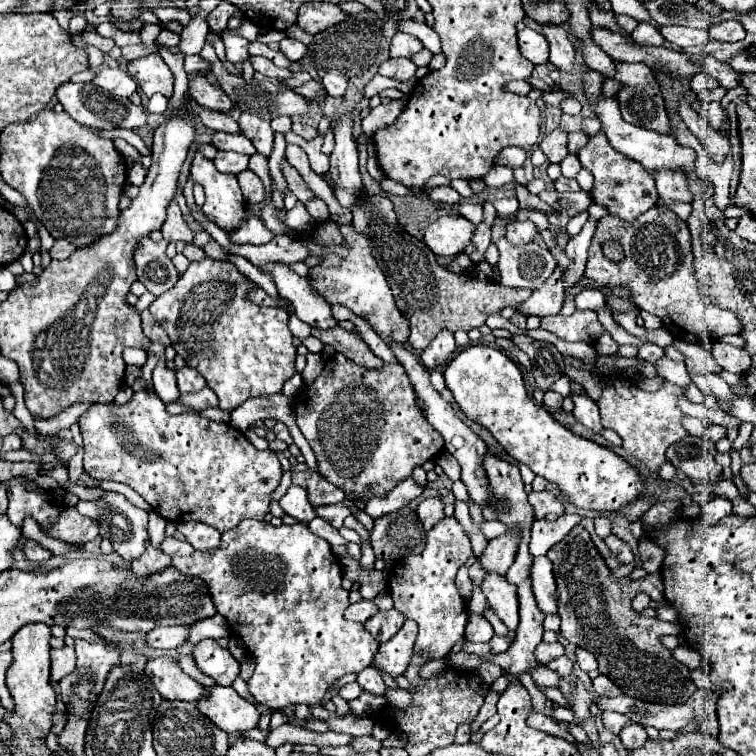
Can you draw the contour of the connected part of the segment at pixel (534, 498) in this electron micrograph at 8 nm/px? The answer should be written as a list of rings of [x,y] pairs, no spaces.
[[[543,490],[543,492],[531,492],[531,494],[529,494],[529,502],[531,502],[531,506],[533,506],[537,519],[545,518],[549,512],[553,512],[553,514],[557,514],[557,516],[563,514],[563,504],[559,502],[557,496],[553,496],[553,494],[547,492],[547,490]]]

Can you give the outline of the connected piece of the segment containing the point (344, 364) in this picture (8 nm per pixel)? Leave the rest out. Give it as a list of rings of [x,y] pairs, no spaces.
[[[335,354],[323,368],[321,376],[311,386],[303,388],[301,396],[295,396],[295,416],[299,430],[315,452],[321,476],[345,492],[345,502],[359,504],[375,496],[383,498],[391,488],[395,488],[395,484],[387,484],[387,478],[395,482],[409,478],[415,466],[433,460],[445,448],[443,436],[439,436],[439,432],[435,432],[419,412],[415,390],[411,388],[401,364],[385,364],[381,370],[373,372],[357,366],[343,354]]]

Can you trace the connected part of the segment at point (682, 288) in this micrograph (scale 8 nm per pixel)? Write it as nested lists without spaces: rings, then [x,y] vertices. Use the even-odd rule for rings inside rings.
[[[655,206],[631,224],[623,224],[623,220],[607,214],[597,224],[591,248],[599,248],[603,240],[613,238],[623,246],[625,258],[613,262],[603,256],[603,250],[589,250],[585,270],[589,280],[601,286],[629,286],[639,310],[659,316],[665,330],[677,340],[681,338],[699,344],[705,340],[717,340],[725,334],[737,334],[741,330],[741,322],[733,312],[721,310],[715,304],[703,304],[693,270],[689,230],[687,224],[675,216],[675,212]]]

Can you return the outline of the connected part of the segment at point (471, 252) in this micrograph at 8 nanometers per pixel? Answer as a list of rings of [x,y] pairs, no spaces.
[[[481,222],[481,224],[477,226],[477,232],[475,232],[471,244],[467,246],[465,254],[467,254],[475,264],[479,264],[479,262],[485,260],[485,252],[487,252],[487,248],[489,248],[489,244],[491,244],[491,228],[489,228],[485,222]]]

